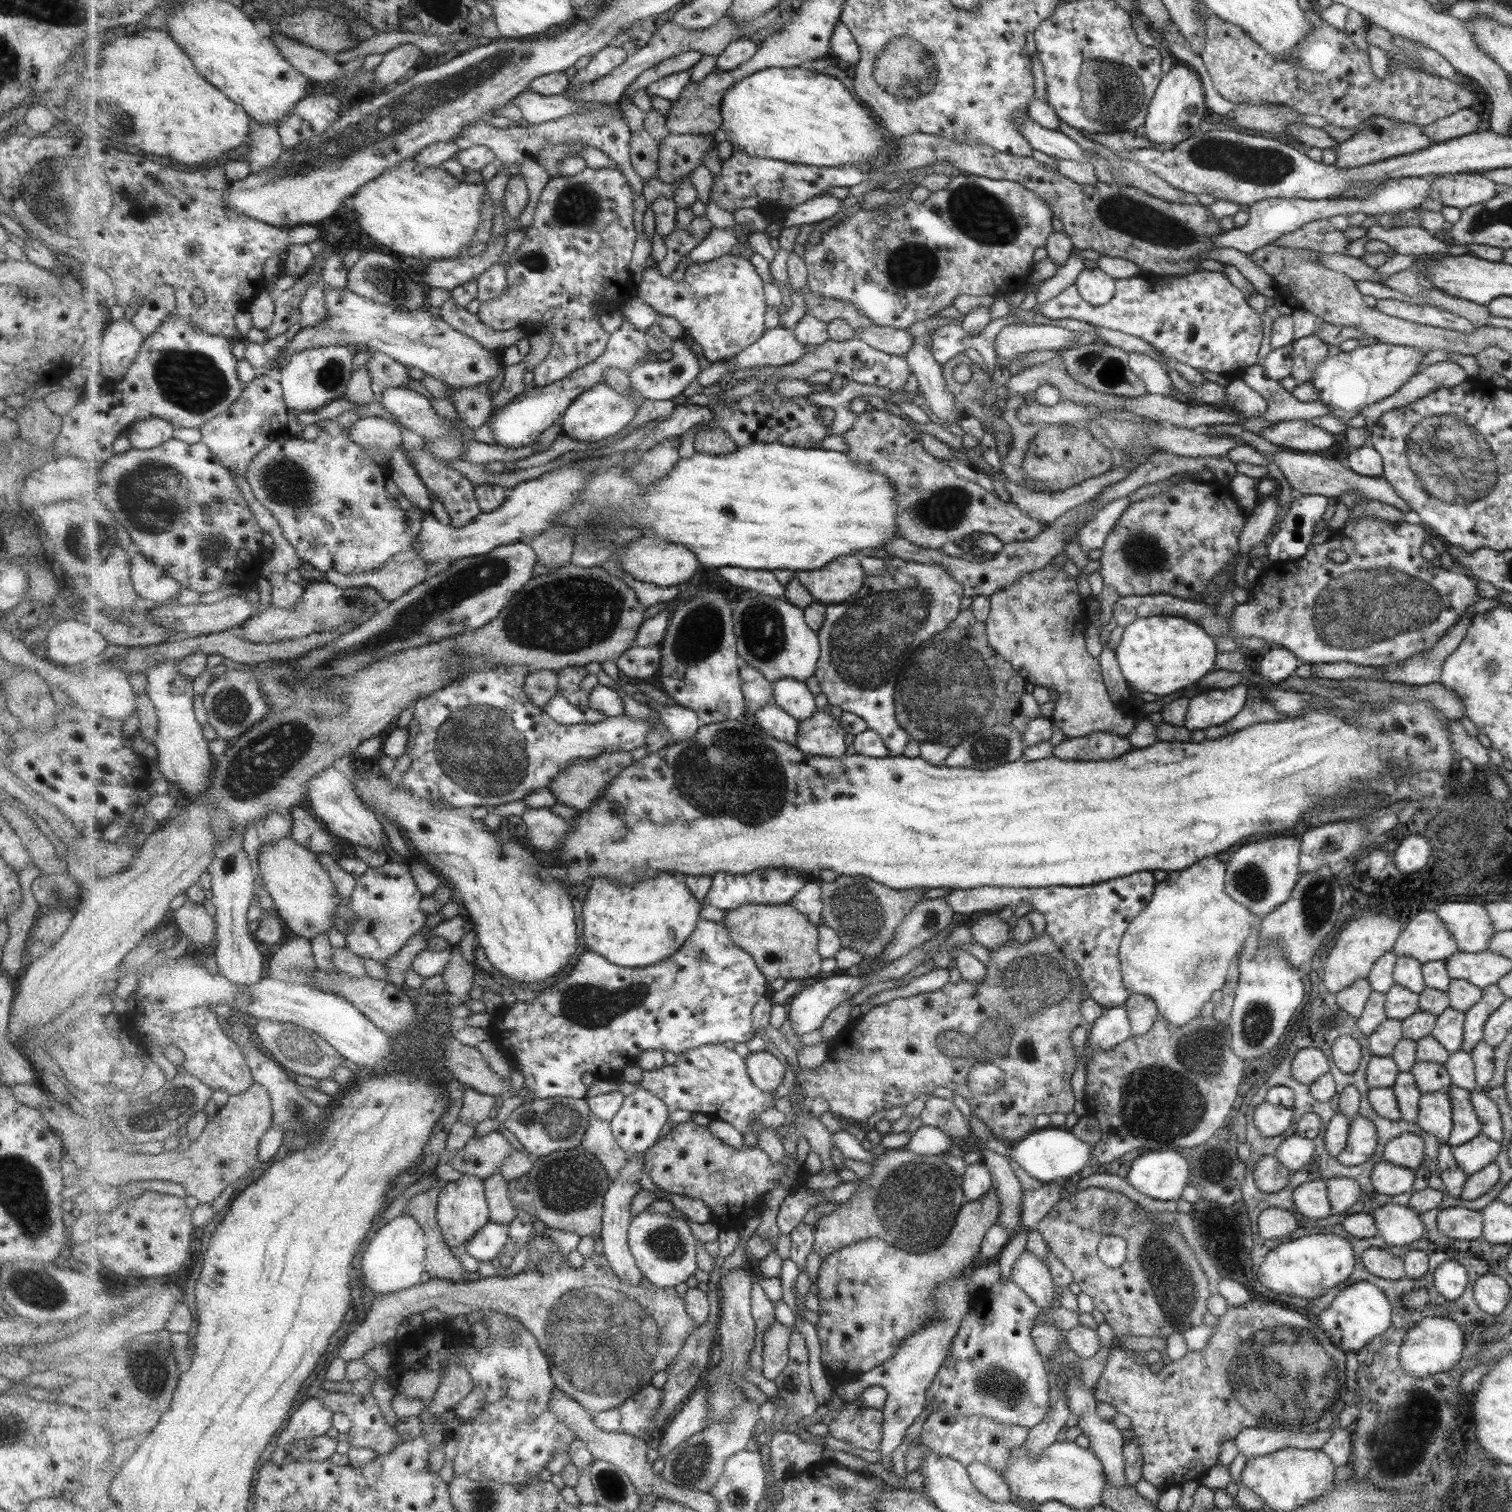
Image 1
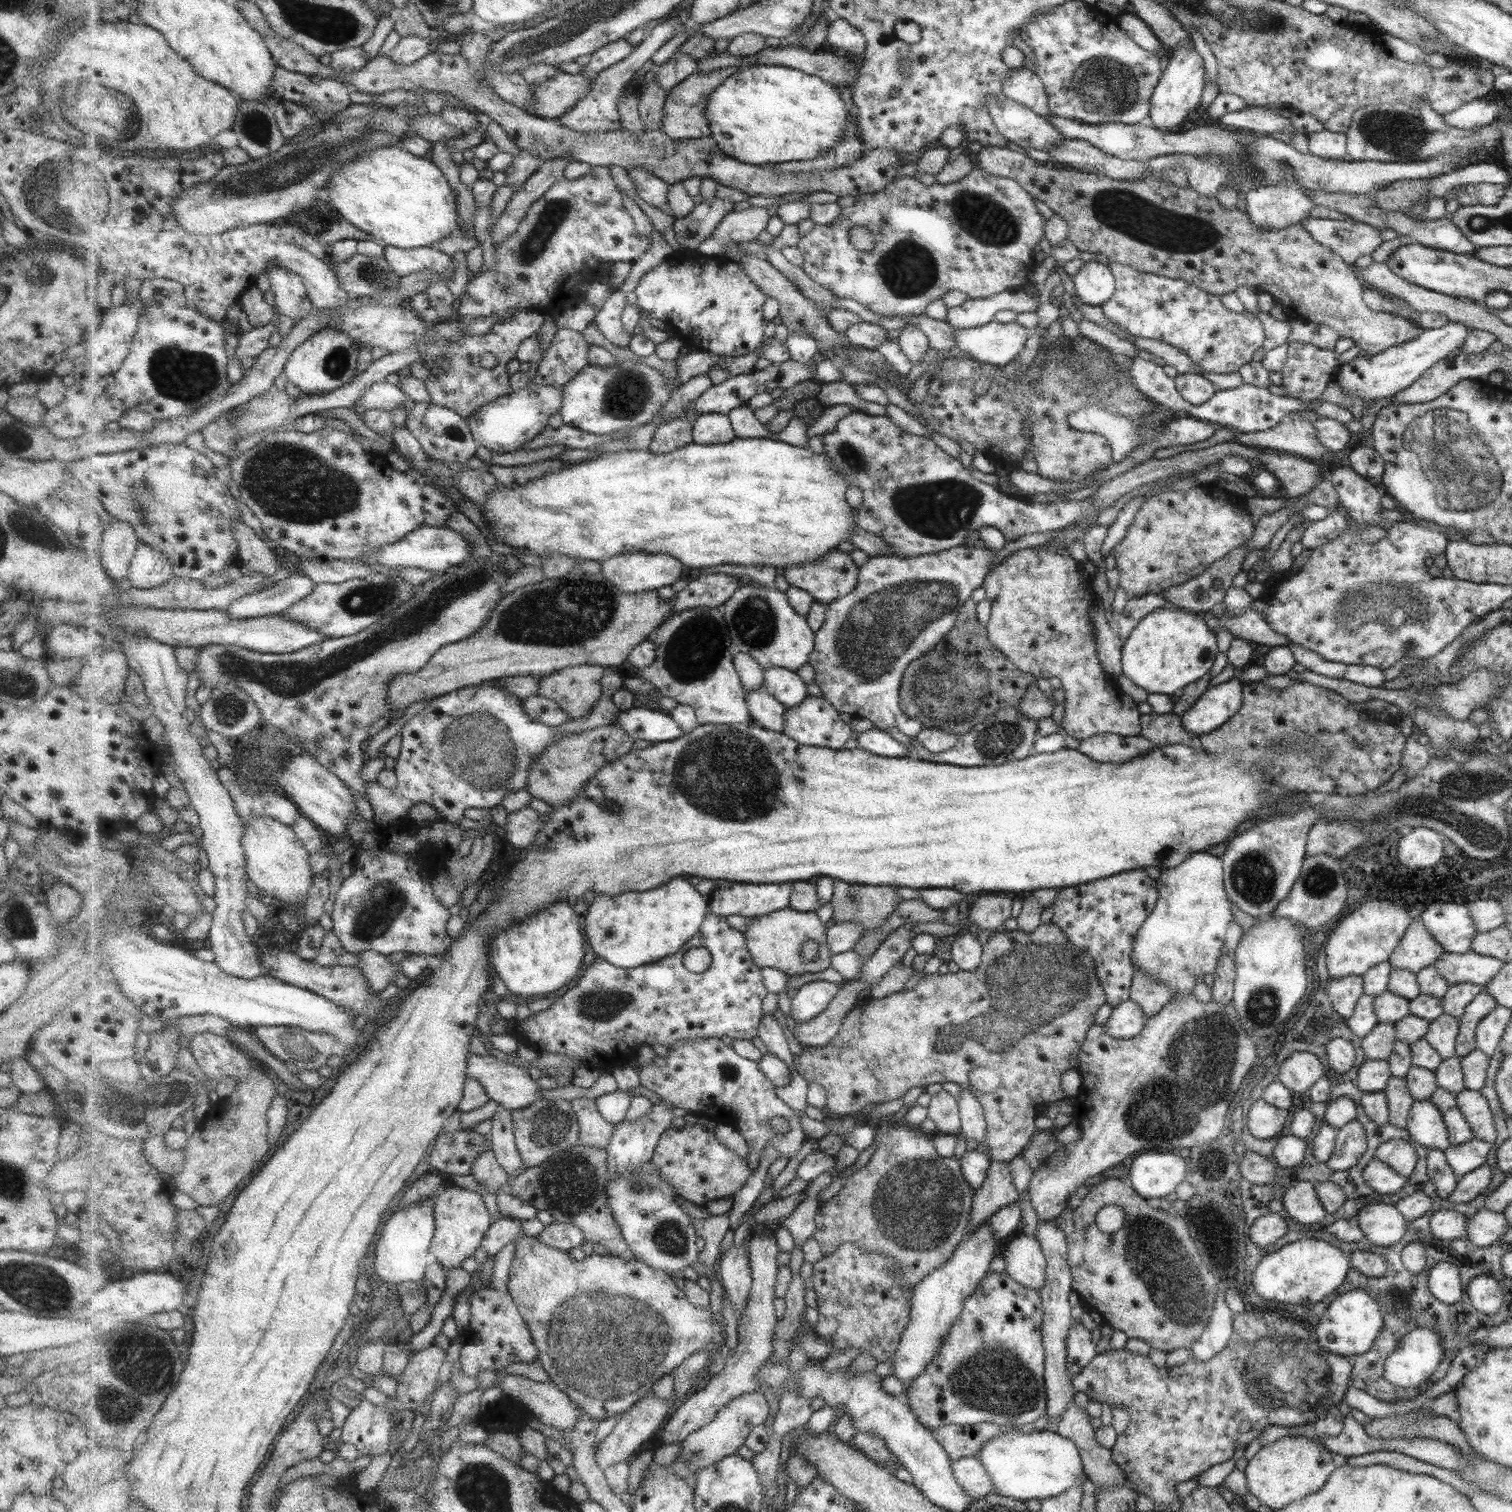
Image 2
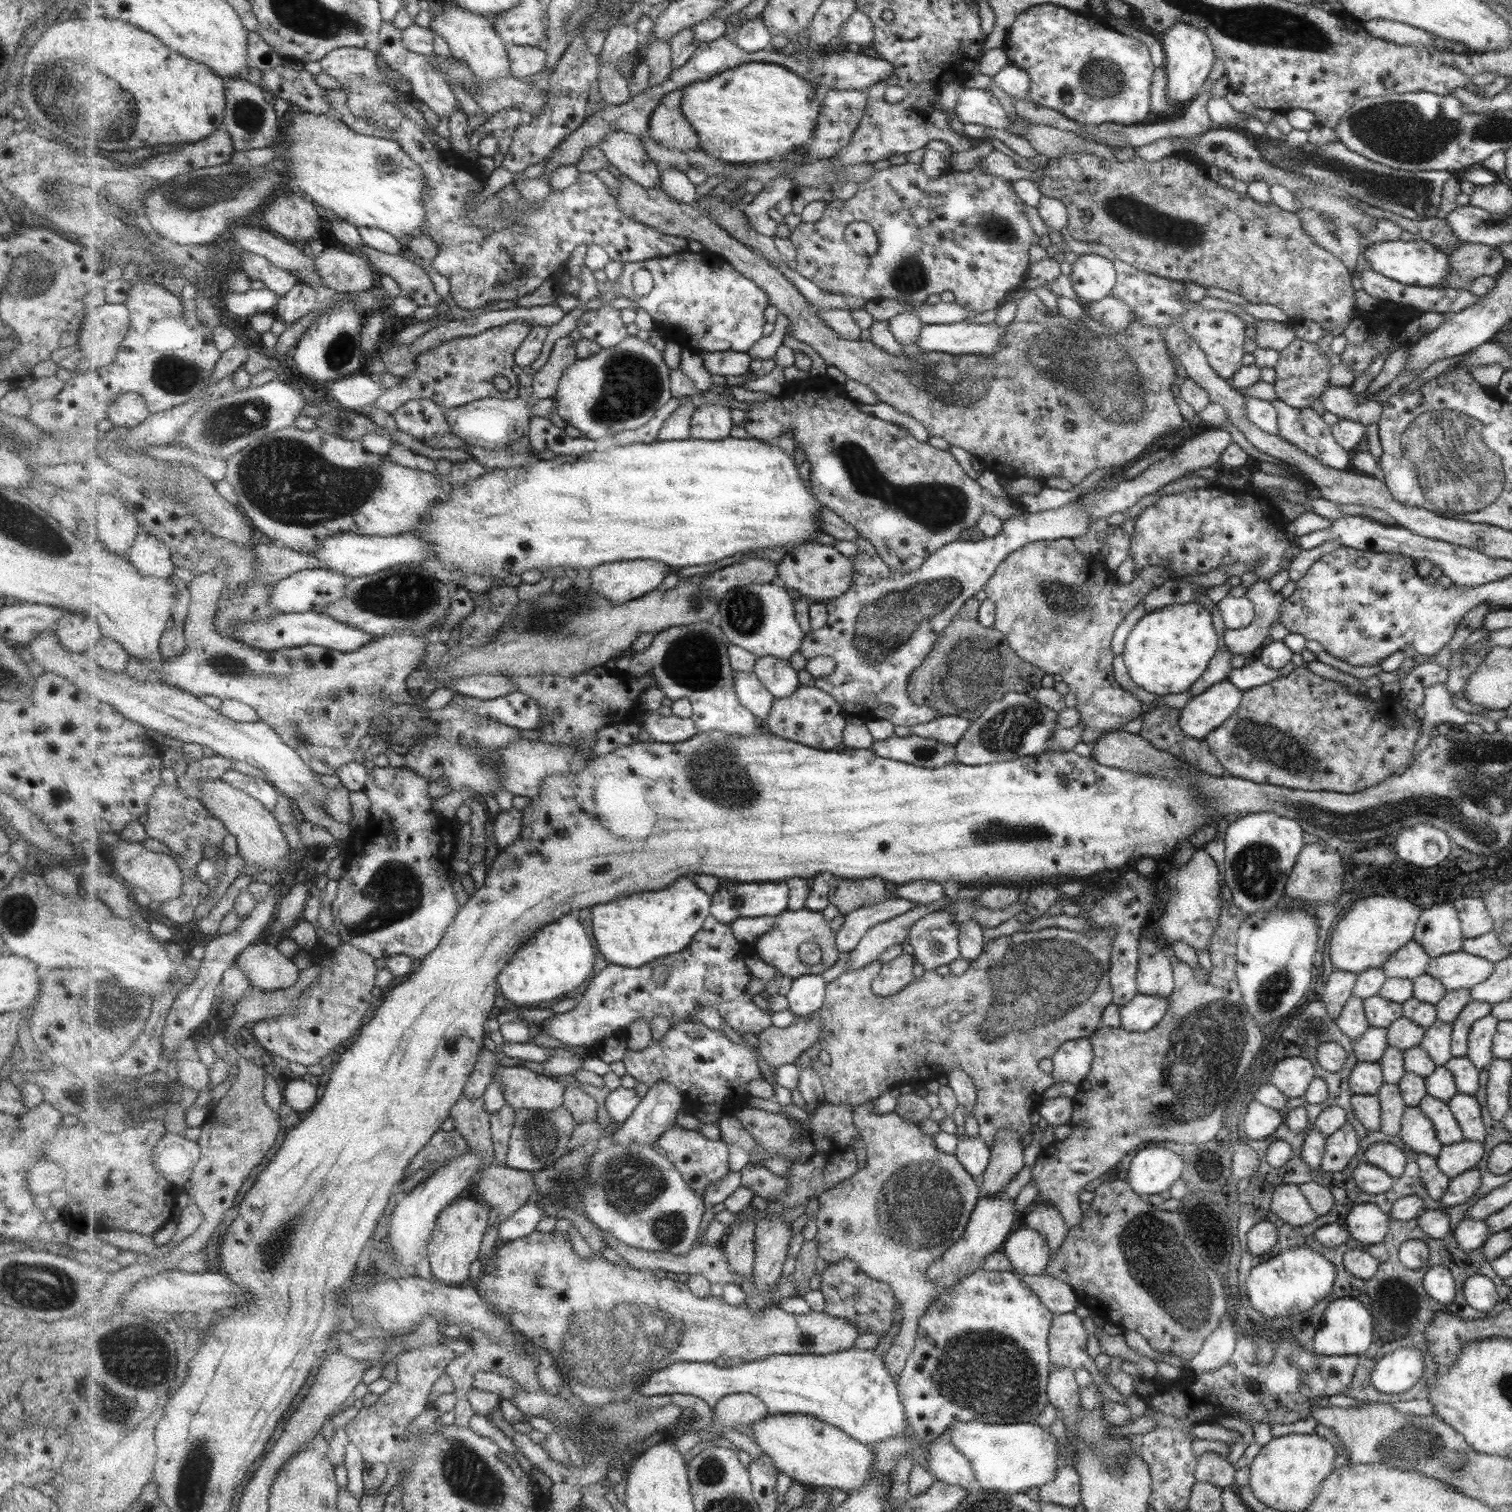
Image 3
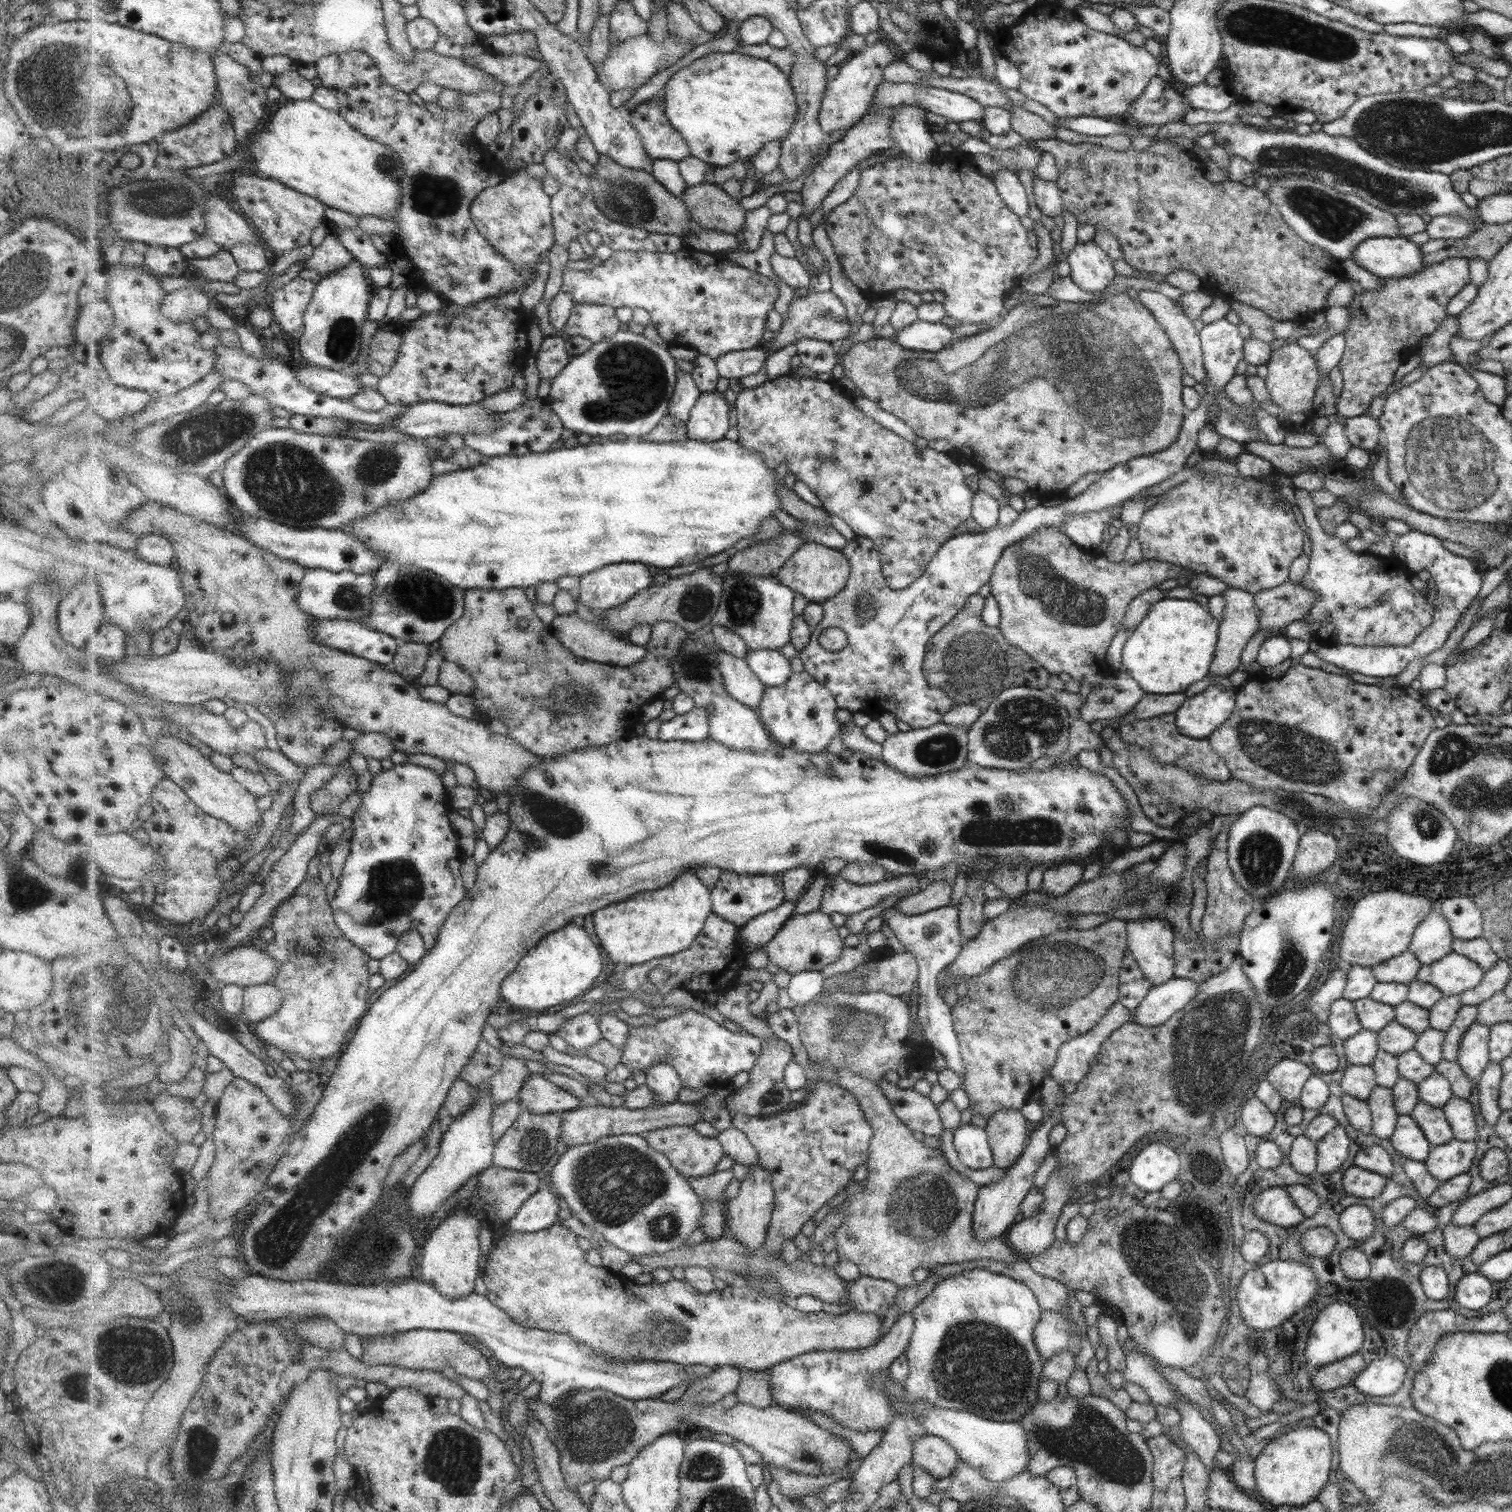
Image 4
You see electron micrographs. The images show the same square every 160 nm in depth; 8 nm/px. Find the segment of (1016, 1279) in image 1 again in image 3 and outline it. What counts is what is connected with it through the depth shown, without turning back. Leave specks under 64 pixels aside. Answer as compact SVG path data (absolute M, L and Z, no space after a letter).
M1019 1227L1010 1233L1005 1240L1003 1252L1009 1259L1009 1270L1027 1276L1044 1274L1051 1253L1046 1238L1029 1227Z

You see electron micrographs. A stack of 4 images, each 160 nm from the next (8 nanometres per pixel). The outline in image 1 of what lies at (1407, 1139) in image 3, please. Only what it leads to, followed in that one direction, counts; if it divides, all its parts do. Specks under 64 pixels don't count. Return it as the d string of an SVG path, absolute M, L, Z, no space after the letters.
M1445 1089L1420 1094L1415 1125L1433 1136L1439 1145L1446 1144L1453 1129L1452 1107L1451 1098Z

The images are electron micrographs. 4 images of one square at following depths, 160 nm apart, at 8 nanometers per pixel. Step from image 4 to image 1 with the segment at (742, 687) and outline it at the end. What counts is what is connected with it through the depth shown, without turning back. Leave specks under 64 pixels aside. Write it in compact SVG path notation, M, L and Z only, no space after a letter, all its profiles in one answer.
M777 702L761 706L755 716L759 726L768 735L777 740L790 742L792 745L797 744L800 722L783 710Z

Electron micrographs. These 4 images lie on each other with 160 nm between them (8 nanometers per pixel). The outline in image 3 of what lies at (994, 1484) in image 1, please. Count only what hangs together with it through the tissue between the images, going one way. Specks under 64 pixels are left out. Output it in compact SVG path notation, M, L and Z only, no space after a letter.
M943 1436L929 1442L926 1469L937 1481L970 1490L976 1486L969 1461Z

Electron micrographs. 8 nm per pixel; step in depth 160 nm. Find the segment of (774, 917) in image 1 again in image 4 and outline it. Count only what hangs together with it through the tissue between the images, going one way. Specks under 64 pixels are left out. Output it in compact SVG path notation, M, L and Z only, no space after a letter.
M816 910L809 914L793 913L777 936L765 945L765 950L773 964L794 975L803 971L821 972L825 966L841 958L845 946L847 944L840 934L840 927L834 923L832 915Z

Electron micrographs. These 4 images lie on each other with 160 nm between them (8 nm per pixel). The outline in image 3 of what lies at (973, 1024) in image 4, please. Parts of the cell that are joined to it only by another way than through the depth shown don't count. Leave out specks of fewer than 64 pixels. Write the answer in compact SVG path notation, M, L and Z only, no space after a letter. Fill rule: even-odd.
M1046 927L1037 931L1017 931L1010 935L1002 935L992 940L985 940L982 953L976 958L975 962L970 961L968 969L961 975L949 974L946 976L937 975L934 971L924 971L920 977L913 977L912 981L899 992L890 997L884 997L874 993L872 982L882 970L881 961L875 961L873 964L865 966L864 969L844 972L839 978L828 983L826 988L826 997L823 1006L810 1014L804 1016L806 1020L820 1020L822 1022L822 1035L820 1039L808 1049L805 1049L803 1055L797 1060L796 1066L799 1068L811 1068L821 1076L823 1087L826 1091L826 1100L834 1103L835 1106L849 1104L855 1109L871 1100L877 1100L887 1090L894 1089L901 1085L921 1085L921 1082L927 1078L927 1068L937 1068L943 1072L961 1068L971 1080L976 1091L975 1106L971 1108L971 1114L979 1126L978 1138L986 1144L988 1148L995 1144L998 1134L1001 1130L1011 1130L1017 1132L1020 1137L1027 1132L1029 1128L1029 1114L1037 1108L1041 1100L1041 1092L1054 1083L1051 1074L1044 1074L1039 1070L1037 1064L1039 1060L1054 1057L1058 1046L1062 1042L1073 1039L1088 1038L1101 1025L1101 1016L1103 1009L1113 1002L1113 987L1110 985L1110 956L1112 951L1112 942L1116 932L1107 927L1099 932L1082 933L1079 931L1069 931L1059 927ZM825 1050L831 1058L829 1064L823 1064L819 1054Z

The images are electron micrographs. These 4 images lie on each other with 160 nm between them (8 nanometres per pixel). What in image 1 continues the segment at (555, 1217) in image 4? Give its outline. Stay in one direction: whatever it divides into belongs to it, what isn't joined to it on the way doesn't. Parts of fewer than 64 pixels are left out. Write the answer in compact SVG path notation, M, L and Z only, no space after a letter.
M489 1221L464 1248L477 1261L494 1262L510 1237L510 1225Z

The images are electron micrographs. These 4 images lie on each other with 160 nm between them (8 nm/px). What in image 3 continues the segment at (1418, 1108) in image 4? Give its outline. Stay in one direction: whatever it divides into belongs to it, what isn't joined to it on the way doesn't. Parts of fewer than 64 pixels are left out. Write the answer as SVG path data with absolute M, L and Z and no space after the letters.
M1426 1095L1418 1107L1434 1124L1434 1130L1440 1144L1450 1145L1463 1140L1462 1128L1459 1127L1458 1120L1455 1120L1448 1104Z

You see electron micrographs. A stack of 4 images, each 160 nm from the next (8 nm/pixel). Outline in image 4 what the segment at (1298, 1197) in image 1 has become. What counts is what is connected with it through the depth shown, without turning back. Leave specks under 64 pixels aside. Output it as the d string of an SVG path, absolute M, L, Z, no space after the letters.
M1283 1186L1269 1187L1261 1190L1255 1196L1255 1202L1251 1204L1253 1214L1268 1222L1270 1226L1287 1228L1287 1226L1299 1225L1305 1218L1301 1211L1297 1210L1293 1201L1287 1197Z

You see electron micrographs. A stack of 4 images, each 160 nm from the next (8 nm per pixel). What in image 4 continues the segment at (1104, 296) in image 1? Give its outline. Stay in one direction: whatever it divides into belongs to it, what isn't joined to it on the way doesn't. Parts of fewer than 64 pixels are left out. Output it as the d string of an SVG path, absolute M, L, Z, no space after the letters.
M1078 242L1065 259L1069 265L1069 278L1087 292L1101 292L1103 288L1113 285L1115 272L1105 252L1089 242Z

